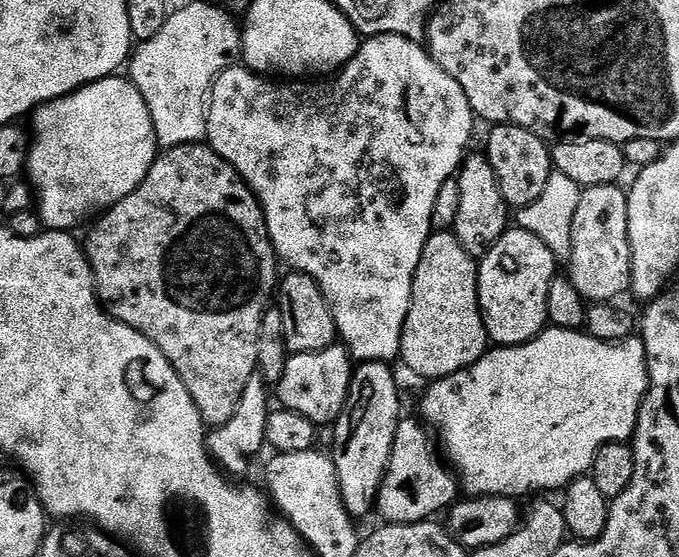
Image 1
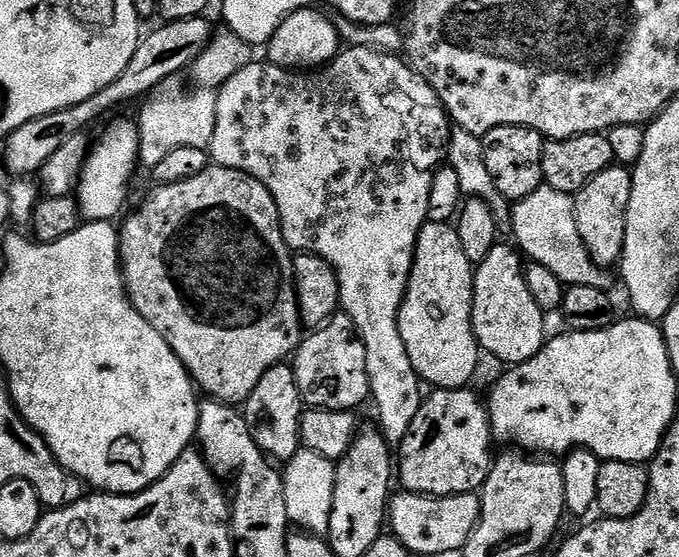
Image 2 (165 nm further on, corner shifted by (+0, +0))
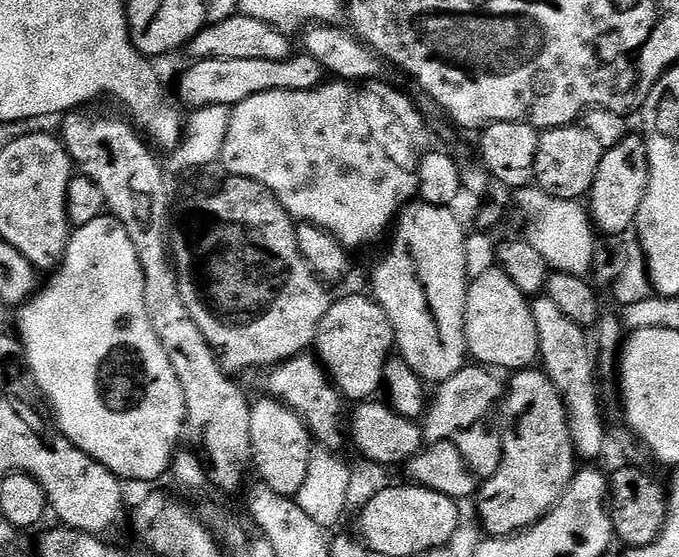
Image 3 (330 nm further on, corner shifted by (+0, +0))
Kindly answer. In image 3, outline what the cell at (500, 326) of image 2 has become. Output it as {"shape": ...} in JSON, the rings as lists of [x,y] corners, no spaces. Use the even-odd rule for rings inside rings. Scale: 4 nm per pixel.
{"shape":[[[498,267],[486,270],[486,274],[475,277],[469,283],[464,333],[468,355],[477,365],[492,370],[519,370],[533,367],[540,359],[538,330],[534,327],[529,297],[524,296],[522,290],[518,290],[518,286],[514,286],[514,282],[510,282],[510,278],[506,278]]]}

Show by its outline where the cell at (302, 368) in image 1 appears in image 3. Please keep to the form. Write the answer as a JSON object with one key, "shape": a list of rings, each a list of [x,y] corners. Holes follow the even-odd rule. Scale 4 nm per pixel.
{"shape":[[[371,295],[344,296],[341,300],[333,299],[330,310],[326,310],[326,318],[318,326],[314,352],[345,401],[363,402],[381,391],[384,367],[393,355],[395,343],[390,318],[386,318],[386,310]]]}

